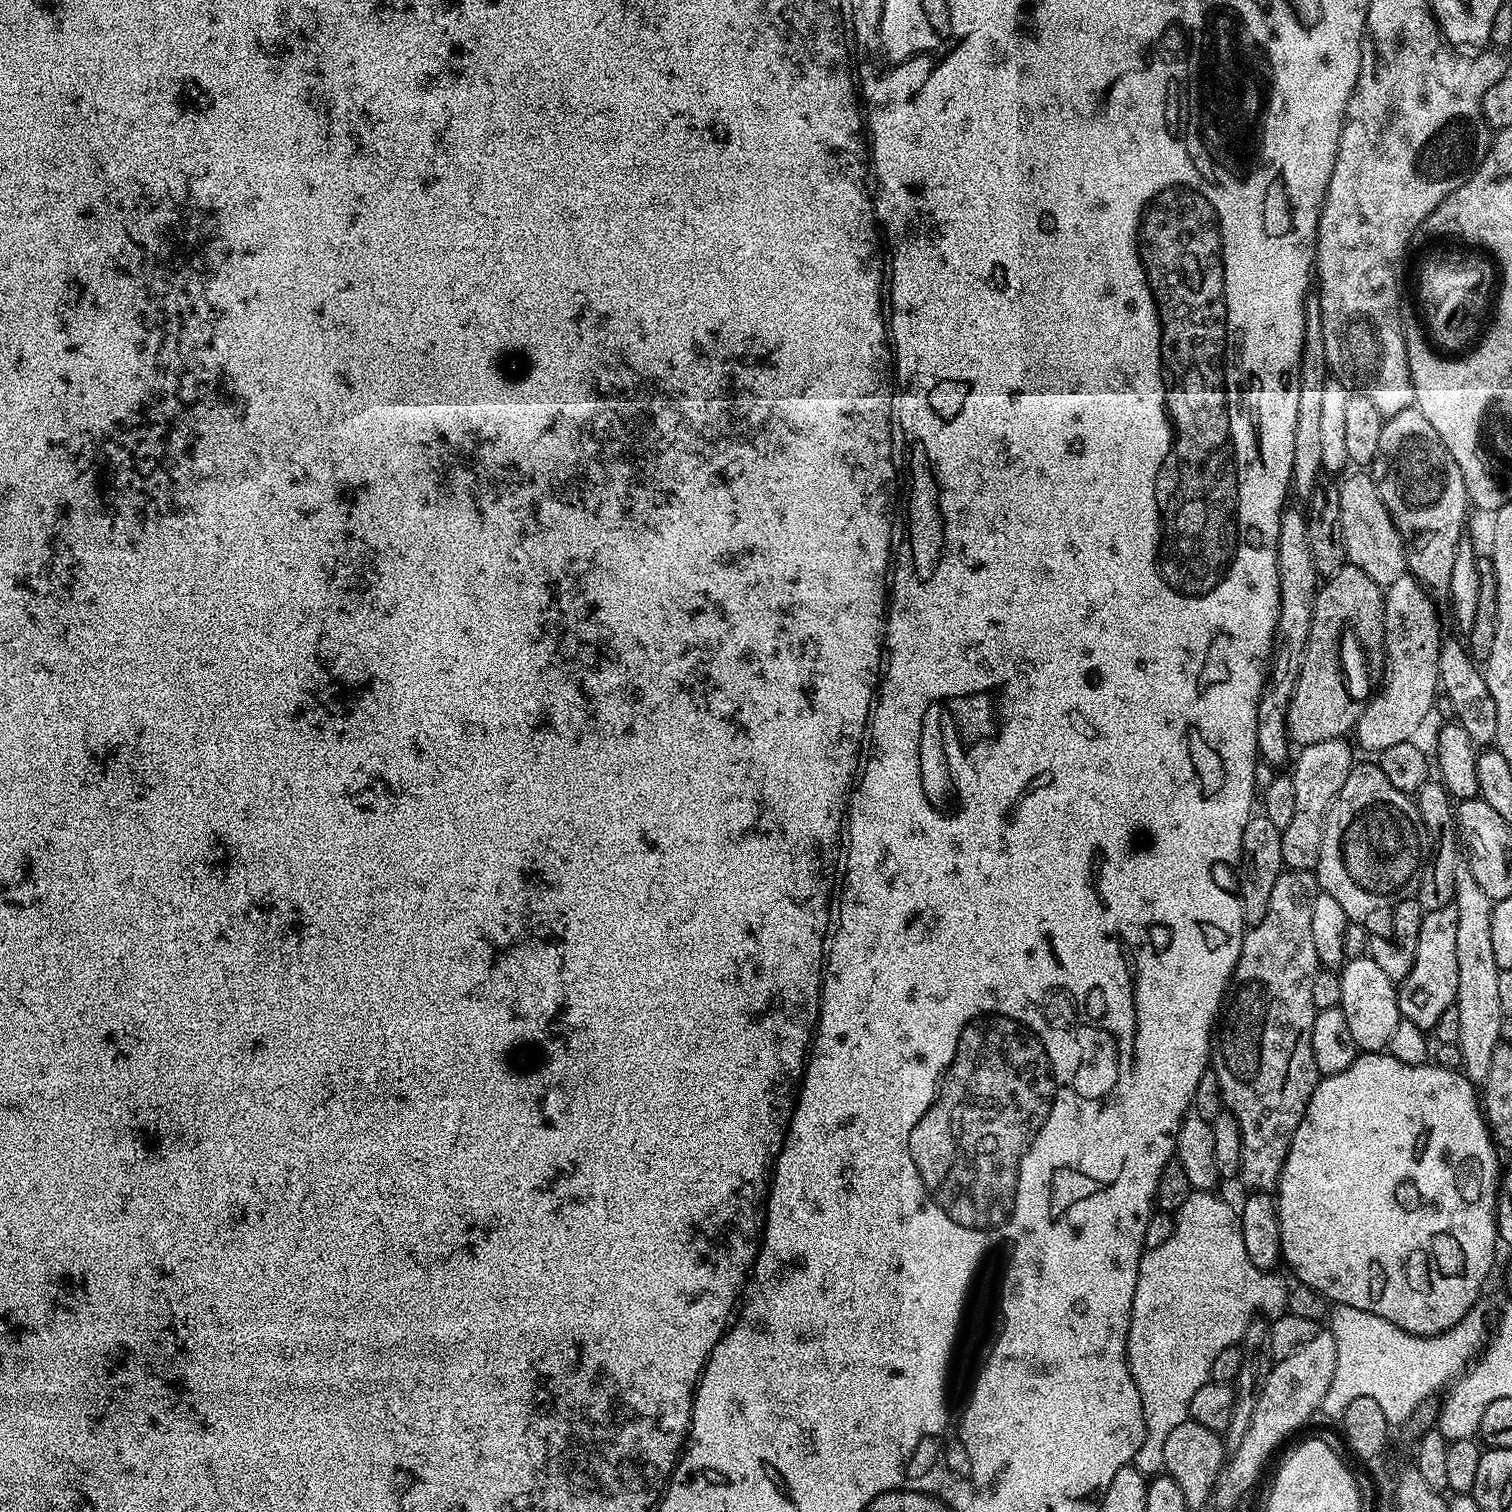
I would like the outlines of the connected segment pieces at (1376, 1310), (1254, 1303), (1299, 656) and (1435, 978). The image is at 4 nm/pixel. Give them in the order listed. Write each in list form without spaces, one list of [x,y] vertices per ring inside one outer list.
[[[1387,1051],[1382,1052],[1366,1052],[1357,1055],[1357,1058],[1350,1067],[1342,1070],[1333,1076],[1325,1076],[1317,1084],[1314,1094],[1310,1098],[1310,1102],[1306,1106],[1306,1114],[1302,1118],[1302,1122],[1298,1126],[1298,1130],[1294,1130],[1292,1141],[1290,1142],[1290,1150],[1286,1154],[1286,1162],[1280,1171],[1280,1183],[1274,1189],[1274,1199],[1276,1204],[1277,1222],[1281,1232],[1281,1254],[1283,1263],[1288,1263],[1288,1268],[1297,1277],[1299,1283],[1310,1286],[1323,1296],[1325,1300],[1333,1305],[1345,1304],[1346,1306],[1354,1306],[1358,1310],[1366,1310],[1370,1314],[1378,1314],[1378,1318],[1386,1318],[1386,1322],[1394,1322],[1394,1326],[1398,1326],[1402,1330],[1406,1330],[1415,1336],[1437,1336],[1446,1330],[1450,1330],[1471,1308],[1477,1307],[1480,1291],[1484,1288],[1484,1283],[1488,1280],[1488,1275],[1492,1272],[1492,1263],[1496,1260],[1496,1248],[1498,1249],[1498,1233],[1496,1231],[1496,1194],[1502,1179],[1502,1171],[1500,1172],[1500,1156],[1493,1139],[1492,1133],[1488,1131],[1488,1122],[1484,1118],[1482,1111],[1482,1100],[1478,1095],[1477,1085],[1473,1084],[1463,1071],[1452,1068],[1439,1068],[1435,1062],[1427,1064],[1407,1064],[1406,1062],[1398,1062],[1398,1058],[1389,1056]]]
[[[1212,1190],[1192,1191],[1186,1198],[1186,1202],[1182,1202],[1182,1206],[1174,1214],[1170,1238],[1166,1238],[1166,1242],[1162,1242],[1162,1246],[1147,1249],[1140,1258],[1138,1282],[1134,1286],[1134,1298],[1132,1299],[1132,1317],[1128,1327],[1128,1369],[1132,1372],[1134,1382],[1140,1391],[1142,1410],[1144,1411],[1144,1441],[1138,1450],[1134,1466],[1139,1472],[1145,1474],[1156,1474],[1163,1469],[1166,1438],[1170,1438],[1170,1434],[1175,1428],[1182,1426],[1182,1422],[1189,1419],[1190,1398],[1194,1398],[1195,1392],[1202,1390],[1202,1386],[1209,1383],[1212,1367],[1214,1366],[1214,1358],[1218,1358],[1218,1354],[1222,1354],[1222,1350],[1235,1348],[1243,1341],[1247,1328],[1257,1319],[1258,1314],[1256,1312],[1277,1316],[1281,1315],[1287,1307],[1288,1282],[1285,1282],[1278,1275],[1278,1272],[1259,1270],[1257,1266],[1254,1266],[1254,1263],[1250,1262],[1249,1255],[1246,1254],[1245,1243],[1243,1242],[1242,1226],[1240,1225],[1237,1209],[1235,1207],[1232,1209],[1222,1197],[1215,1196],[1216,1194]]]
[[[1292,506],[1285,507],[1280,515],[1278,530],[1278,590],[1280,609],[1276,619],[1276,638],[1272,642],[1272,659],[1266,673],[1264,692],[1258,702],[1259,759],[1265,764],[1287,765],[1290,760],[1290,737],[1288,735],[1288,707],[1292,691],[1304,661],[1304,651],[1310,638],[1310,622],[1314,614],[1314,602],[1318,591],[1318,577],[1314,566],[1314,554],[1310,554],[1308,517]]]
[[[1455,903],[1447,904],[1442,906],[1438,910],[1433,912],[1425,912],[1424,921],[1422,926],[1418,930],[1418,950],[1414,954],[1414,966],[1410,966],[1410,974],[1406,974],[1406,978],[1399,981],[1398,991],[1396,997],[1398,998],[1398,1006],[1400,1007],[1400,1015],[1405,1020],[1414,1022],[1414,1026],[1425,1030],[1435,1029],[1437,1022],[1442,1018],[1442,1014],[1446,1014],[1448,1008],[1453,1007],[1456,1002],[1456,995],[1458,994],[1458,910],[1456,909]]]

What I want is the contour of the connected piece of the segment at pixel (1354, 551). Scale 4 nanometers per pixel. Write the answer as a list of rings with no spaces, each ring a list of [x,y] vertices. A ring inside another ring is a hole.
[[[1364,470],[1352,471],[1343,477],[1345,480],[1339,481],[1338,490],[1338,502],[1342,510],[1342,538],[1348,563],[1362,570],[1362,574],[1370,574],[1376,584],[1386,586],[1405,575],[1404,540],[1398,534],[1371,475]]]

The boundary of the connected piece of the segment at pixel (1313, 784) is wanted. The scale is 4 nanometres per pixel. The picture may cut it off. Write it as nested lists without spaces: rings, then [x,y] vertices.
[[[1330,738],[1326,742],[1305,744],[1297,751],[1300,752],[1297,756],[1295,753],[1294,763],[1291,765],[1293,768],[1290,770],[1294,784],[1294,814],[1291,815],[1290,824],[1280,833],[1285,869],[1294,872],[1310,872],[1315,869],[1324,837],[1324,820],[1354,766],[1353,745],[1348,745],[1348,742],[1344,738]]]

